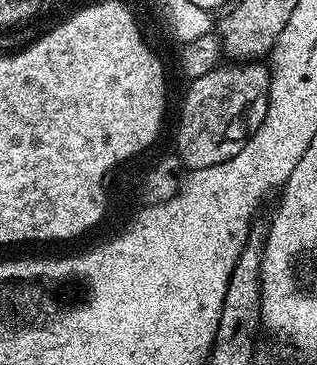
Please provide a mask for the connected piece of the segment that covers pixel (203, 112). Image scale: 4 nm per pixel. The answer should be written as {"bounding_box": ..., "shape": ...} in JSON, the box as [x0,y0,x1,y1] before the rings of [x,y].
{"bounding_box":[174,61,270,170],"shape":[[[232,61],[227,65],[218,66],[187,84],[174,135],[174,151],[189,170],[230,161],[266,117],[270,93],[269,64],[264,61]]]}

